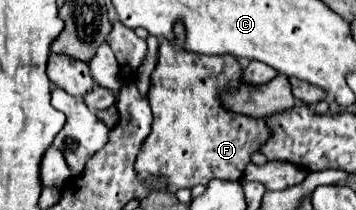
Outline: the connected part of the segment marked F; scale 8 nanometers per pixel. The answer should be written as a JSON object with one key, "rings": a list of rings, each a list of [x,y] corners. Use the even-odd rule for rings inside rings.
{"rings":[[[182,20],[174,24],[174,40],[162,40],[158,50],[158,64],[152,72],[148,100],[154,114],[152,132],[142,144],[142,150],[136,158],[136,172],[144,180],[150,174],[164,174],[168,178],[168,192],[176,192],[180,188],[194,188],[198,184],[208,186],[210,180],[240,180],[244,176],[246,164],[252,162],[252,154],[260,152],[262,144],[268,142],[270,128],[262,118],[252,118],[244,114],[236,114],[222,104],[222,94],[226,90],[236,90],[242,78],[242,66],[236,56],[204,56],[196,52],[184,50],[186,30]]]}

